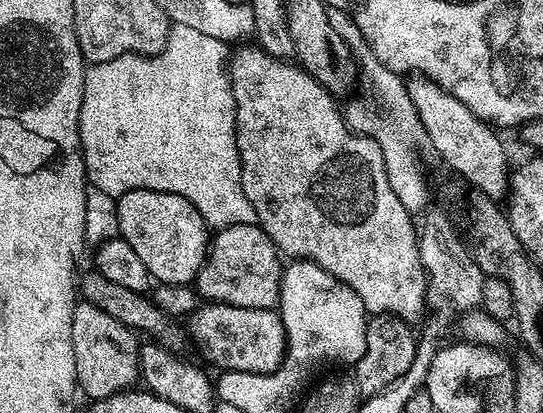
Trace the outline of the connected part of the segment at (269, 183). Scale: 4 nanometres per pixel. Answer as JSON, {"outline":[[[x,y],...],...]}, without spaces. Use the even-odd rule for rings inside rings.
{"outline":[[[243,43],[236,49],[239,50],[236,53],[234,50],[229,57],[229,72],[235,99],[237,151],[241,159],[241,183],[245,187],[245,195],[248,196],[249,203],[253,203],[253,211],[257,211],[257,224],[266,231],[280,254],[287,256],[288,253],[288,258],[317,263],[338,281],[345,283],[353,291],[357,291],[357,297],[361,299],[368,314],[399,317],[402,321],[415,323],[415,320],[422,315],[427,301],[429,302],[427,272],[421,263],[419,254],[417,225],[411,222],[414,221],[413,214],[405,207],[401,207],[401,199],[397,199],[397,195],[393,195],[393,187],[389,187],[389,175],[385,171],[385,159],[381,147],[372,137],[364,137],[362,133],[355,133],[348,127],[347,118],[340,102],[324,85],[317,83],[317,79],[313,79],[313,75],[304,71],[302,65],[269,55],[255,43]]]}

